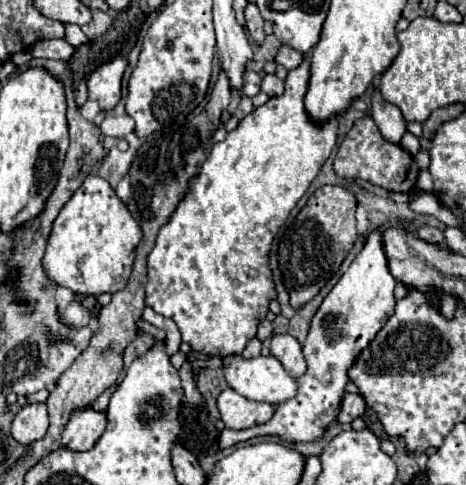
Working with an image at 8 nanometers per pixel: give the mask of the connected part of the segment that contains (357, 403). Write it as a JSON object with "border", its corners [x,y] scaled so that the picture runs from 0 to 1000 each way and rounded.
{"border":[[[738,812],[734,833],[730,833],[730,854],[725,854],[725,874],[747,874],[760,862],[777,858],[785,845],[785,833],[773,812]]]}

